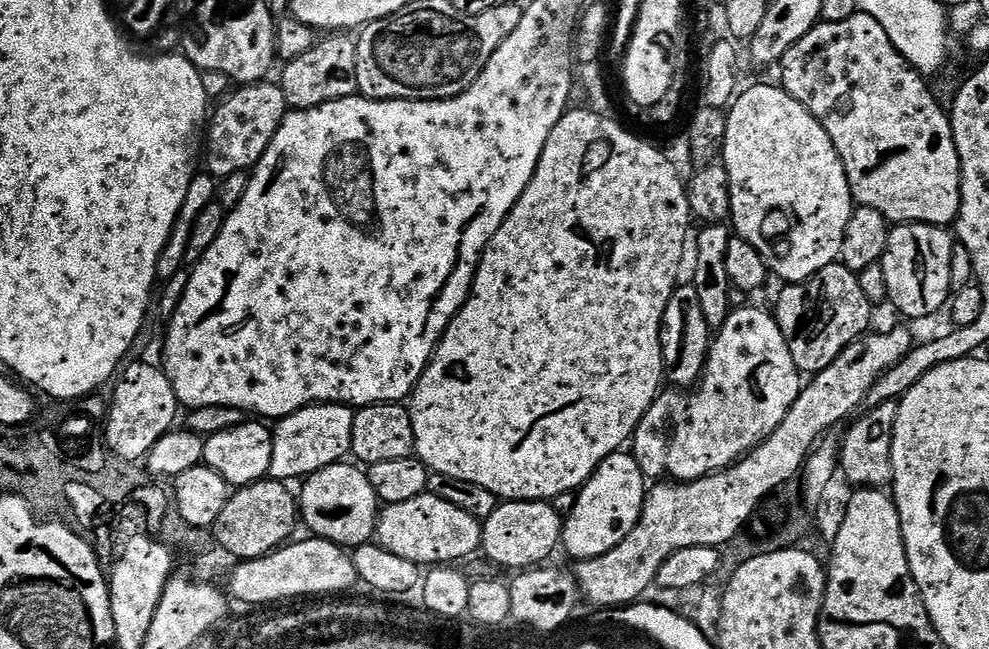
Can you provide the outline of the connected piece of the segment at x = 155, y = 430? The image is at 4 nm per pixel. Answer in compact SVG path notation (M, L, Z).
M132 362L123 369L120 385L112 396L112 409L108 412L108 439L106 444L112 453L124 460L140 462L149 450L167 432L173 431L178 401L174 386L169 382L163 367L156 368L149 362Z

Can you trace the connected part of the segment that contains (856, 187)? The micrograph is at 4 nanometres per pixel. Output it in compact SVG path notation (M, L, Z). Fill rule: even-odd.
M857 10L846 22L821 22L816 24L810 34L806 34L780 59L778 65L780 71L779 83L785 92L790 93L830 134L830 142L834 142L834 150L838 150L842 166L846 170L848 185L852 191L852 199L861 208L873 208L878 210L893 225L897 224L939 224L941 226L955 225L960 214L960 155L954 146L954 134L952 133L952 122L947 111L940 109L938 101L932 97L928 89L929 81L921 73L909 64L908 59L899 52L890 42L886 30L870 14Z

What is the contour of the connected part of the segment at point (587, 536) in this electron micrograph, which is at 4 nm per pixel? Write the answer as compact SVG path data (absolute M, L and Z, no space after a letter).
M621 450L610 454L598 466L594 475L577 491L574 510L562 520L562 548L572 555L573 561L598 558L618 542L622 542L634 530L644 509L646 478L632 457L631 451Z

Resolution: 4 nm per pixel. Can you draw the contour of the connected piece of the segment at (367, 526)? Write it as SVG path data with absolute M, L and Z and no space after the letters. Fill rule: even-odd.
M348 463L331 464L303 481L304 489L299 489L298 492L299 519L302 521L303 527L305 524L312 531L309 533L313 537L339 544L345 550L354 550L358 545L369 543L375 537L376 522L380 519L382 505L380 499L374 494L374 486L370 486L367 471L355 463L352 463L353 465Z

